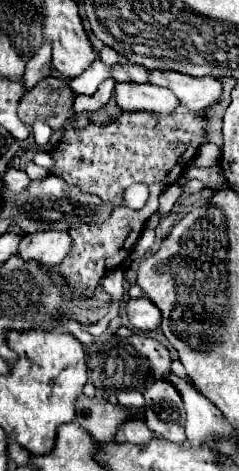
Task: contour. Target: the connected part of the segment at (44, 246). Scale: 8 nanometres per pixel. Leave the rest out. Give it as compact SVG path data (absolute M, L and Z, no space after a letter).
M57 230L35 232L35 234L27 234L19 242L17 256L23 258L25 262L35 260L43 264L43 268L53 275L53 267L63 260L63 256L67 256L69 246L71 246L71 238L65 232L57 232Z

